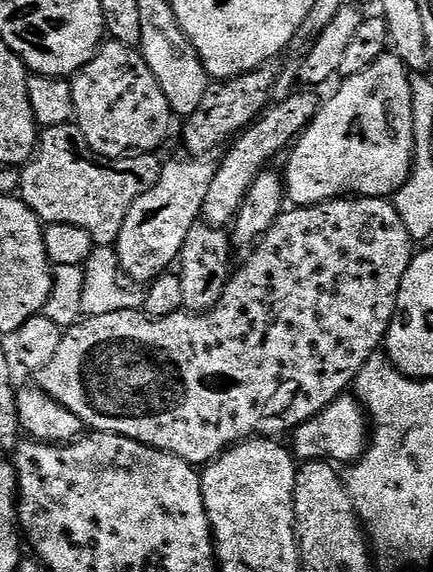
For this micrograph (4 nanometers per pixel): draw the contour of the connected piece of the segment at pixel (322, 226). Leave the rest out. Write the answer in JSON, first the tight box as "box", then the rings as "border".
{"box":[36,196,415,468],"border":[[[346,196],[344,198],[332,198],[330,202],[321,202],[317,206],[298,206],[296,208],[286,209],[275,220],[275,224],[271,224],[271,228],[267,228],[267,232],[262,238],[258,238],[255,245],[248,251],[249,254],[245,258],[245,263],[241,267],[239,265],[232,271],[231,277],[226,284],[225,291],[218,303],[205,313],[188,313],[178,312],[171,314],[166,318],[152,319],[144,312],[135,310],[124,310],[123,312],[111,312],[107,316],[95,316],[94,318],[86,317],[84,320],[77,322],[76,325],[70,326],[62,333],[61,343],[58,350],[55,352],[55,357],[52,358],[51,364],[47,364],[47,368],[36,371],[36,385],[41,388],[42,392],[47,396],[54,398],[59,404],[63,404],[63,408],[67,408],[71,412],[75,412],[75,416],[79,416],[79,420],[90,431],[100,432],[102,434],[118,434],[124,438],[130,438],[136,442],[141,442],[144,446],[150,446],[156,450],[162,450],[168,454],[179,456],[183,461],[189,463],[194,468],[204,467],[206,464],[213,461],[214,458],[225,453],[230,446],[235,446],[239,442],[244,442],[250,438],[258,436],[281,436],[277,434],[288,435],[290,432],[302,426],[308,418],[315,417],[322,410],[327,409],[336,398],[342,397],[346,393],[345,390],[354,385],[357,380],[357,373],[367,364],[369,358],[374,357],[382,349],[383,343],[389,334],[389,326],[393,322],[393,317],[397,311],[397,297],[399,296],[399,288],[403,284],[403,276],[407,276],[407,268],[413,263],[415,253],[415,240],[411,236],[411,232],[407,230],[407,224],[403,224],[403,216],[399,216],[396,205],[389,198],[362,198],[360,196]]]}

